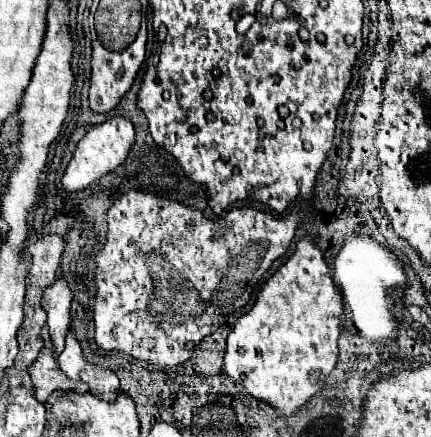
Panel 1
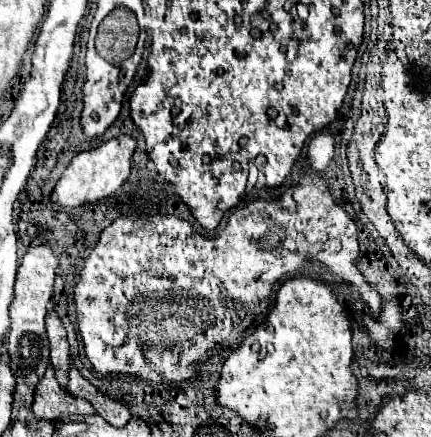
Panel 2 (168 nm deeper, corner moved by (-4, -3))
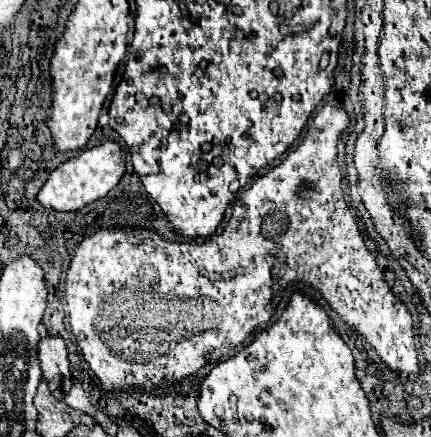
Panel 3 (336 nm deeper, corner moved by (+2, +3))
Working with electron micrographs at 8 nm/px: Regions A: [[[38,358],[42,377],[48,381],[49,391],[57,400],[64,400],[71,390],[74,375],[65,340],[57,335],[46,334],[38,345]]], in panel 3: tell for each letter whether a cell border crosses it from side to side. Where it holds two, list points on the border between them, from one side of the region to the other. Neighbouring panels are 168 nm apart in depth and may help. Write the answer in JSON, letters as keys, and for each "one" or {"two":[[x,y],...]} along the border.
{"A":"one"}

